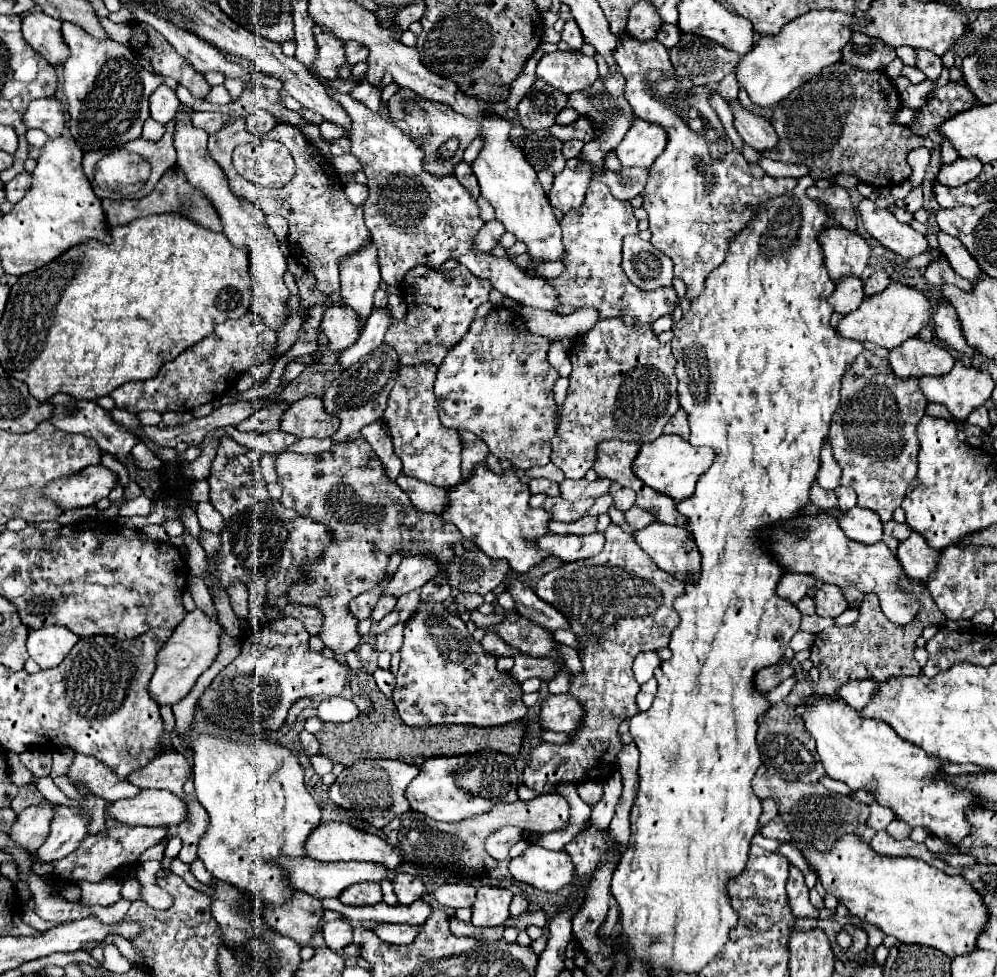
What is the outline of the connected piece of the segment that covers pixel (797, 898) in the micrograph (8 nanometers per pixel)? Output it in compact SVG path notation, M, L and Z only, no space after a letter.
M791 864L789 880L787 880L787 896L795 916L799 918L819 918L819 912L809 902L809 888L805 884L803 872Z

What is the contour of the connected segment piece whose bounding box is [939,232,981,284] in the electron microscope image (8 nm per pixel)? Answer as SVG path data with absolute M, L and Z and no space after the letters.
M939 232L939 248L945 252L951 268L959 276L969 280L971 284L977 284L981 280L981 268L977 266L977 260L973 260L973 256L965 250L965 246L961 246L957 238L945 232Z

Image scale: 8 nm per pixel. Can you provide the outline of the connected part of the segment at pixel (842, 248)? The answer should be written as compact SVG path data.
M825 228L819 234L819 242L825 252L825 266L835 284L843 276L859 278L867 268L871 248L857 232L845 228Z

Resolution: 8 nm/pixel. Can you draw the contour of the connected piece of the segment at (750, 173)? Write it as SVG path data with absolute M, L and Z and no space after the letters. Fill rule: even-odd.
M623 38L613 52L613 58L619 66L619 72L625 78L625 98L629 100L633 114L637 118L657 122L667 128L669 142L663 150L663 154L657 158L657 162L651 166L651 174L647 180L647 186L643 190L643 208L649 214L649 230L651 230L651 242L657 250L665 252L675 262L675 276L681 278L687 286L687 300L697 298L697 294L703 294L705 278L711 270L715 270L727 254L727 238L737 234L745 224L753 218L751 210L745 210L747 206L761 206L769 198L769 192L773 192L777 180L767 176L757 164L749 164L739 150L733 148L731 140L725 134L725 128L721 120L717 118L715 110L709 106L709 92L707 86L693 86L689 78L681 78L675 74L673 64L669 60L669 52L657 42L637 42L633 38ZM697 116L703 122L701 130L693 130L689 126L689 120Z

